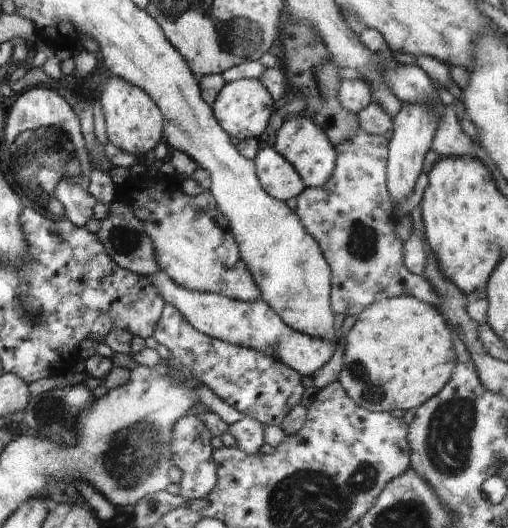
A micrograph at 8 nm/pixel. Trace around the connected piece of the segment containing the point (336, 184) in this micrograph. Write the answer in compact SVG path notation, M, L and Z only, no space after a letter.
M357 130L355 133L353 133L347 140L340 141L338 145L335 147L335 168L333 171L333 174L331 175L331 178L324 184L315 188L311 187L305 187L304 191L302 193L299 193L297 196L297 207L295 212L297 213L297 216L300 218L300 221L302 222L302 225L304 226L304 229L318 242L318 245L320 246L320 249L322 250L323 256L325 257L325 260L328 262L328 265L331 267L331 308L334 313L342 313L342 315L355 315L357 316L358 313L360 313L362 310L368 309L372 304L376 304L382 300L390 299L390 298L395 298L396 296L412 296L415 297L417 300L420 300L421 302L426 302L426 303L431 303L438 311L441 313L441 310L439 309L439 303L440 303L440 298L439 294L435 292L435 289L432 287L432 284L424 277L424 276L417 276L414 275L411 271L408 271L408 268L404 265L403 262L403 242L396 237L396 233L394 232L395 226L396 226L396 221L397 219L394 217L393 213L393 205L392 205L392 199L391 195L389 194L389 191L387 190L387 155L388 155L388 140L386 140L383 135L382 136L375 136L374 134L368 134L366 132L362 132L360 130Z

